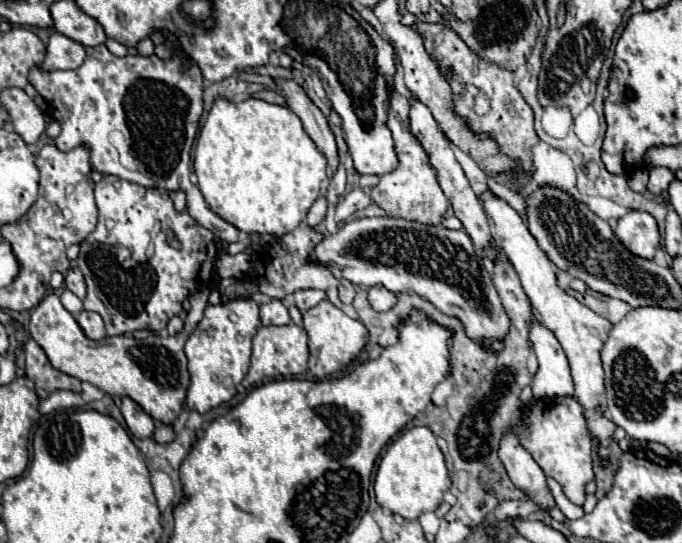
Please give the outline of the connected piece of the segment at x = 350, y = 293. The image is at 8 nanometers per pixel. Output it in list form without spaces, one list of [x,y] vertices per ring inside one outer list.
[[[345,279],[339,281],[339,297],[341,297],[341,301],[343,301],[345,305],[351,305],[351,303],[353,303],[355,287],[353,287],[351,281],[345,281]]]

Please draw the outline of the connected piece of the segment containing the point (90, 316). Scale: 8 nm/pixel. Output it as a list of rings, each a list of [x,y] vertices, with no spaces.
[[[81,311],[77,315],[77,323],[83,329],[83,333],[89,339],[103,339],[105,337],[105,327],[103,327],[103,319],[99,313],[91,313],[91,311]]]

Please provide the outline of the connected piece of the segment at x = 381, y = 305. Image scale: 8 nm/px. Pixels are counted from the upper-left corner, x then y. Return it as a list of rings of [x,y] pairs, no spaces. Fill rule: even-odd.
[[[375,285],[367,291],[367,299],[371,303],[371,307],[375,311],[389,311],[393,305],[395,305],[395,295],[389,293],[387,289],[381,289],[381,285]]]

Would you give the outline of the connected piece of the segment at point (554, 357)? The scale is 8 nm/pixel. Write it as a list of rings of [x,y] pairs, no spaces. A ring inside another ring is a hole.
[[[533,321],[529,339],[533,343],[533,351],[539,359],[539,369],[533,379],[533,397],[561,397],[573,393],[573,377],[569,373],[569,361],[561,343],[555,339],[549,329],[545,329],[539,321]]]

